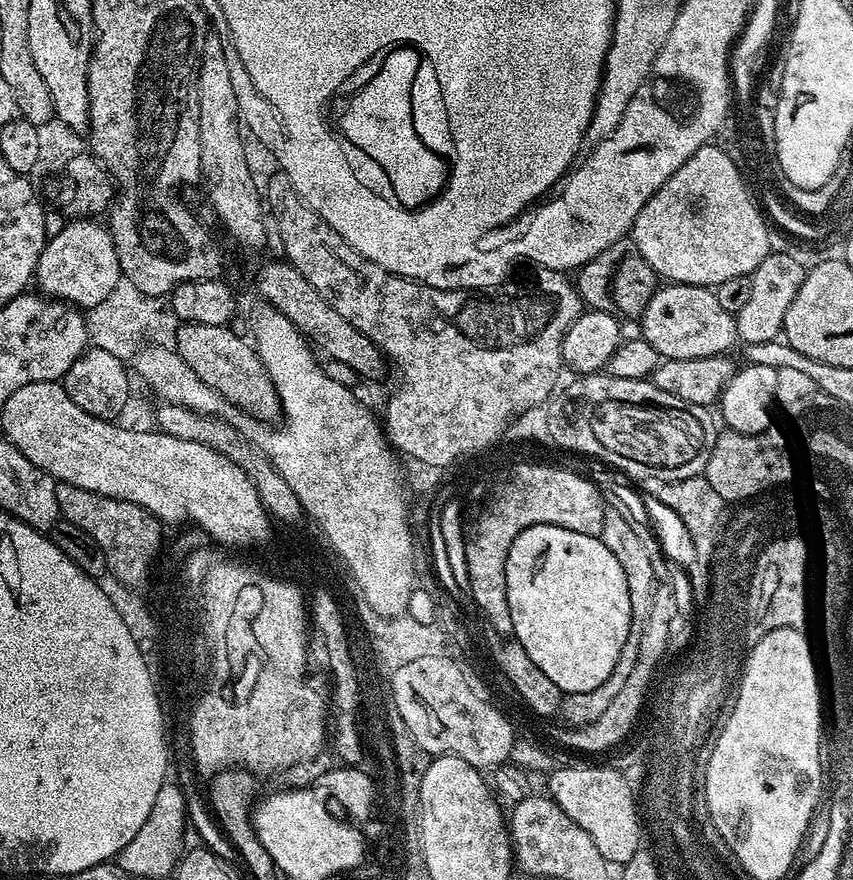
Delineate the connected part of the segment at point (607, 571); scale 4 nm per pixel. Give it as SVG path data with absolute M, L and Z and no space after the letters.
M531 525L528 529L522 531L515 538L513 545L510 546L508 562L505 566L506 586L508 587L509 612L512 615L511 631L515 639L520 641L525 648L526 654L542 670L542 674L554 685L561 688L564 694L575 694L577 692L595 693L596 688L604 688L611 678L617 665L621 663L620 655L624 652L624 647L628 644L628 635L632 632L632 592L630 587L630 576L626 573L625 565L621 557L609 549L599 535L590 533L580 533L578 530L566 529L560 525Z

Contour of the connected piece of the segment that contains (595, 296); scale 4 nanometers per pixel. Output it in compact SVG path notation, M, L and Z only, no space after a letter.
M631 238L614 242L602 254L598 254L589 264L575 273L574 283L580 299L589 309L608 312L611 316L625 318L643 316L650 298L658 287L656 271L642 258L642 250Z

